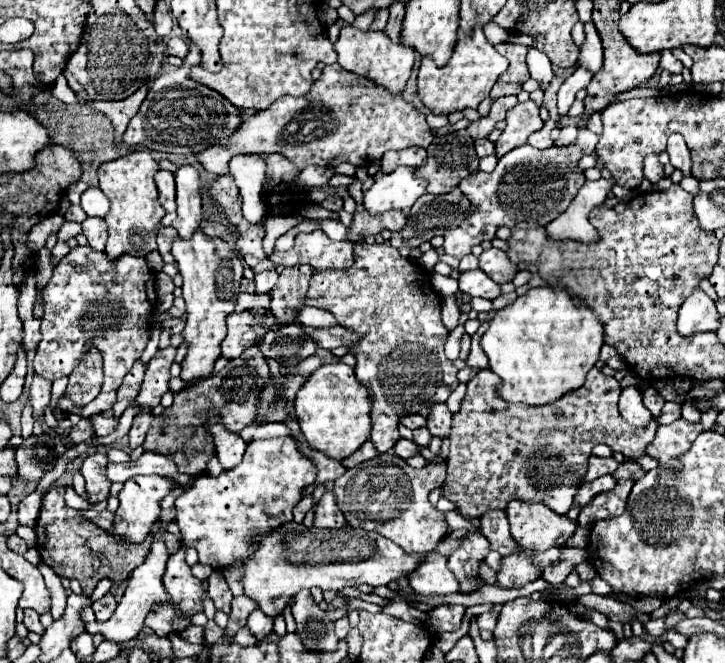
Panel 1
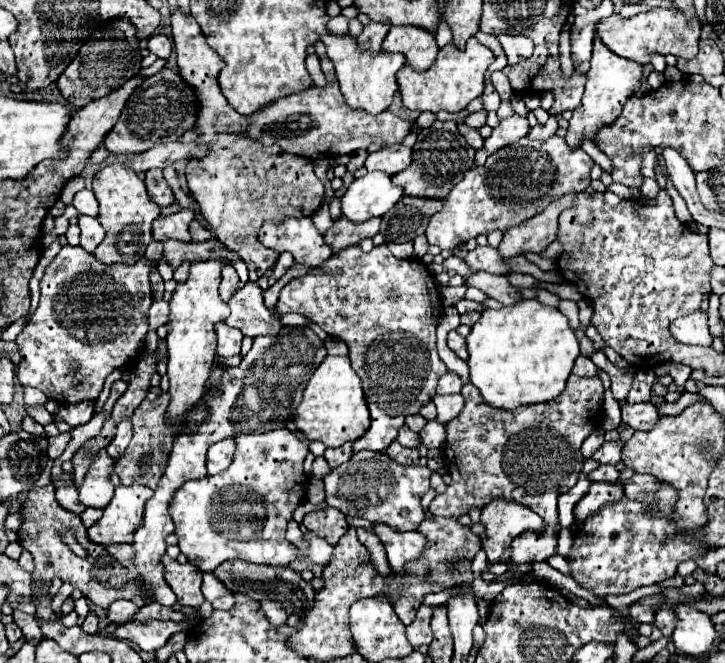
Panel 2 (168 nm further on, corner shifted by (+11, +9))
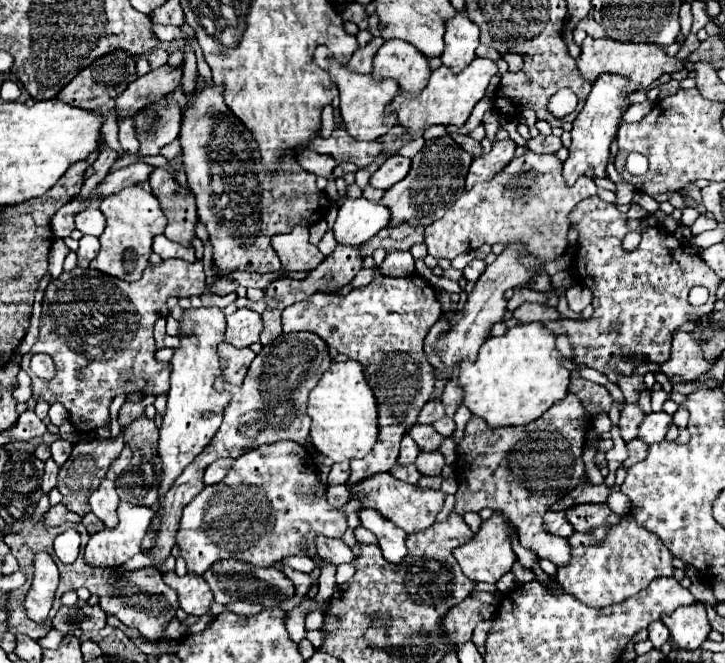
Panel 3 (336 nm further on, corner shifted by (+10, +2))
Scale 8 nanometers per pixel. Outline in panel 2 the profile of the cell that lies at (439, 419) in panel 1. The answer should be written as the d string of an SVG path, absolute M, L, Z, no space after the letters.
M429 420L419 436L427 448L441 448L445 444L445 426L439 420Z

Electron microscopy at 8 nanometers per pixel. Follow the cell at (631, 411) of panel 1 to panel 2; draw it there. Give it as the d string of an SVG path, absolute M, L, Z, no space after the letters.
M625 402L621 406L621 416L623 416L623 424L631 426L633 430L649 430L649 426L653 426L653 422L657 422L659 418L657 408L651 402L645 404Z

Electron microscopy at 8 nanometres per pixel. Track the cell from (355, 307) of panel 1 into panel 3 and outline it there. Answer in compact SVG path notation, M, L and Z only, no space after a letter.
M376 269L374 281L362 289L354 289L348 295L326 295L326 293L316 293L314 297L308 297L306 301L294 303L284 309L282 313L282 327L284 333L294 333L294 331L310 331L322 337L330 347L334 347L338 353L348 355L350 359L356 359L368 369L368 381L370 387L378 399L378 413L380 413L380 433L378 441L372 447L372 451L362 457L362 459L352 459L350 461L350 479L346 485L356 485L366 477L372 477L376 473L388 473L398 459L398 449L404 433L414 425L420 409L428 403L430 393L434 389L434 367L428 363L424 357L424 337L428 335L430 327L440 319L442 309L436 299L434 289L428 285L426 291L426 281L418 275L412 277L386 277Z

